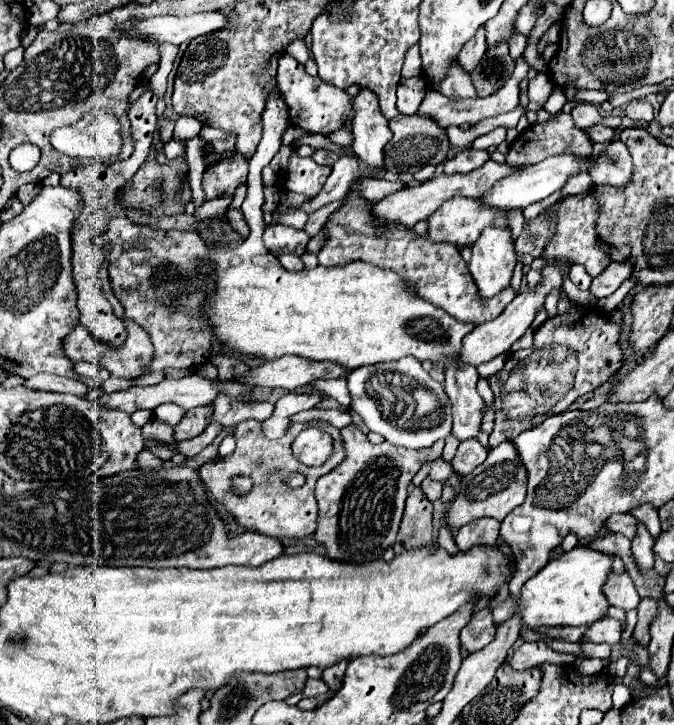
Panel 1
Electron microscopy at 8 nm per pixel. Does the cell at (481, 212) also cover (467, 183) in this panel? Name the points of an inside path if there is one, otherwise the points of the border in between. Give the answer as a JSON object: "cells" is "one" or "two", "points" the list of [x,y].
{"cells":"two","points":[[427,219],[434,212],[436,212],[438,208],[441,208],[442,204],[445,204],[448,200],[450,200],[450,198],[458,196],[481,198]]}

